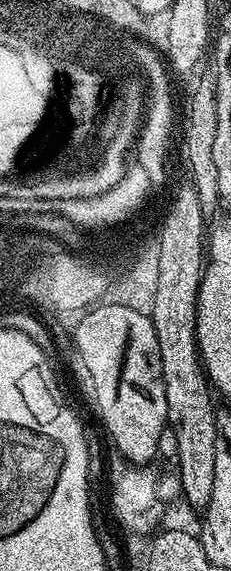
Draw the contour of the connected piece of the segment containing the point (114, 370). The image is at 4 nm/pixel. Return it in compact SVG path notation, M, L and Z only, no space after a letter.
M97 305L79 318L76 325L76 353L79 364L84 365L93 377L96 392L94 404L100 412L103 432L112 436L116 449L136 467L144 467L156 457L160 436L165 436L168 424L166 387L162 379L162 355L158 355L158 335L154 335L151 316L138 314L127 307Z

